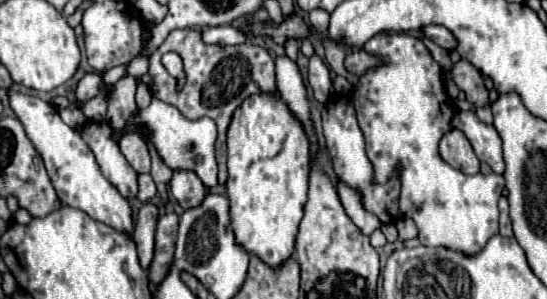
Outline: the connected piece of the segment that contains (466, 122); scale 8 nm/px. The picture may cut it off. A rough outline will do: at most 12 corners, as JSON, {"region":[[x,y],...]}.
{"region":[[454,110],[462,130],[480,162],[504,172],[502,140],[476,112]]}

